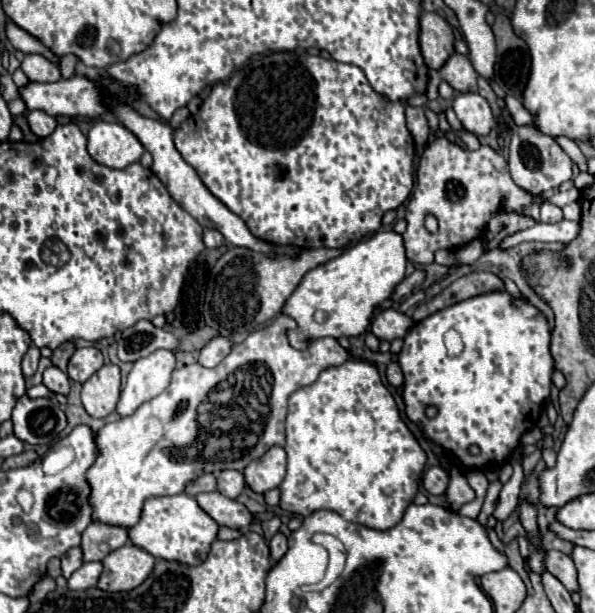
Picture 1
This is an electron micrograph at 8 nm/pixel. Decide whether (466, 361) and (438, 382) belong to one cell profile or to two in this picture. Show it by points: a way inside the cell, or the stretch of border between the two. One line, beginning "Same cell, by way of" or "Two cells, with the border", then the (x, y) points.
Same cell, by way of (454, 369)

